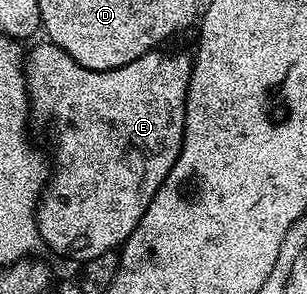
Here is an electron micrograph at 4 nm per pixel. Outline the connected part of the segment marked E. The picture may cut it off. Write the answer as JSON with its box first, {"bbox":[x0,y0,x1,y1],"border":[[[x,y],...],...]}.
{"bbox":[24,42,192,262],"border":[[[41,42],[34,49],[27,51],[24,56],[24,67],[26,70],[26,92],[30,95],[30,110],[35,117],[42,120],[50,120],[50,128],[54,131],[54,160],[52,156],[52,171],[42,194],[38,201],[38,233],[45,247],[50,247],[58,256],[67,256],[70,260],[85,262],[96,258],[105,252],[115,251],[119,246],[125,244],[126,239],[136,230],[140,218],[144,218],[144,210],[148,210],[148,202],[160,190],[164,178],[168,178],[168,170],[176,162],[176,158],[182,149],[182,135],[186,129],[186,95],[190,85],[190,70],[192,60],[189,55],[182,52],[174,52],[169,56],[166,50],[155,50],[136,58],[136,62],[128,62],[119,69],[112,70],[90,70],[80,66],[60,46],[49,42]]]}

